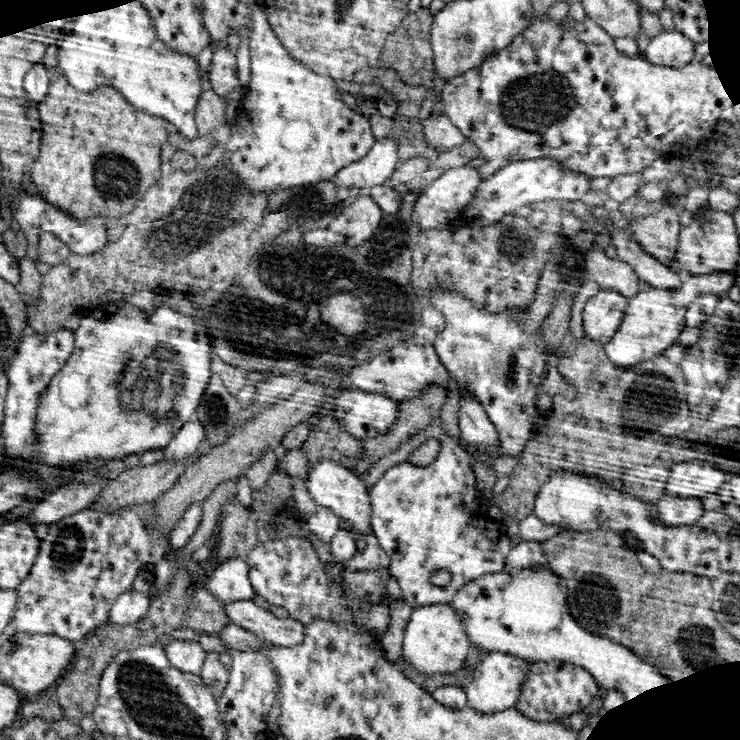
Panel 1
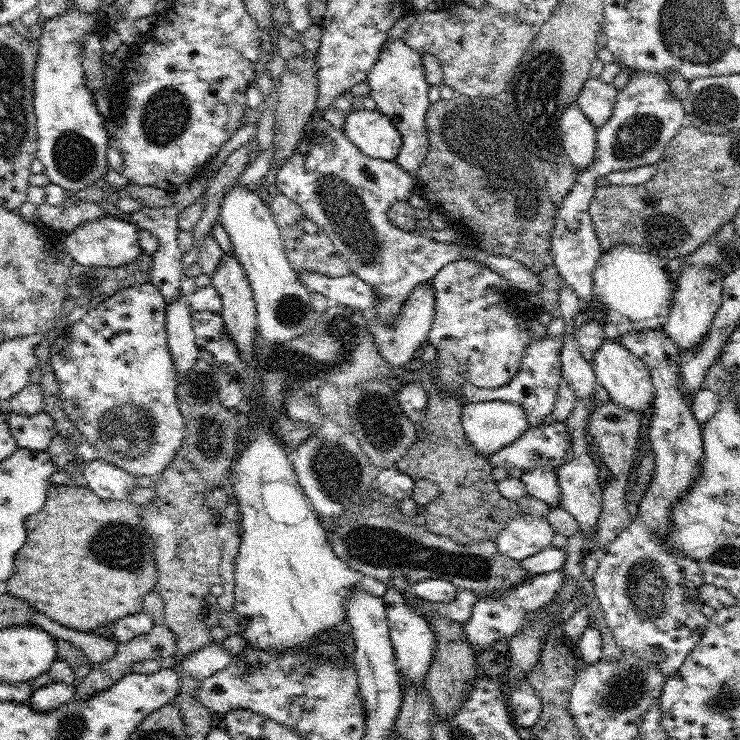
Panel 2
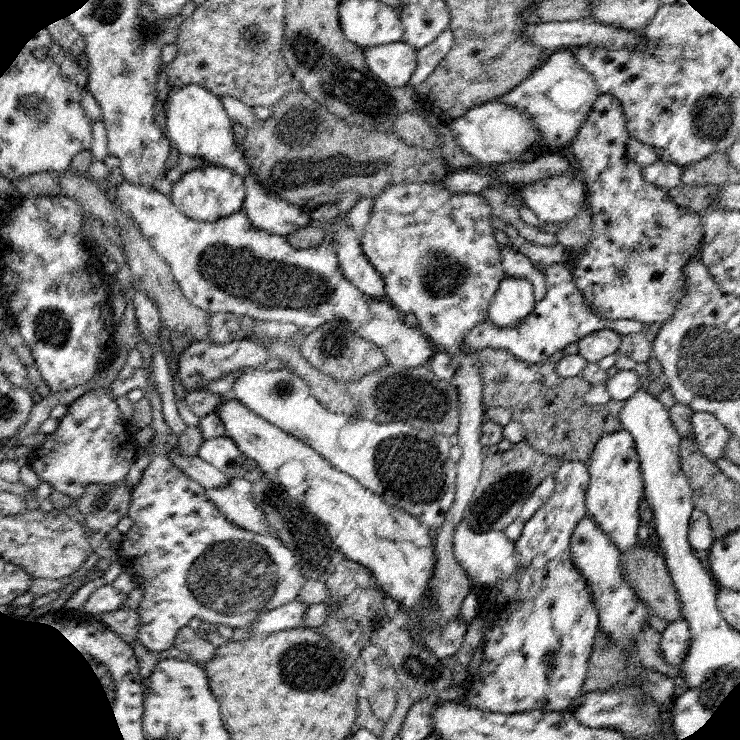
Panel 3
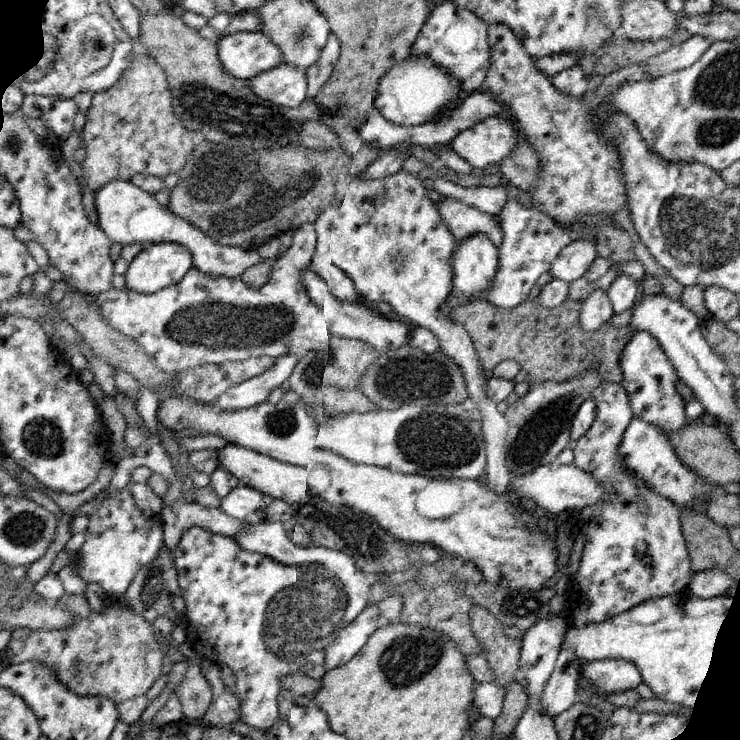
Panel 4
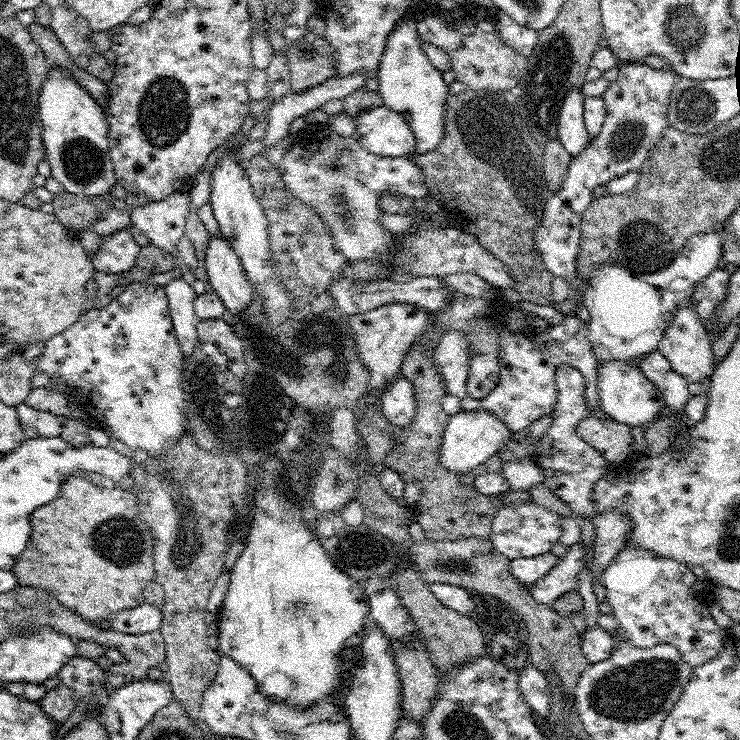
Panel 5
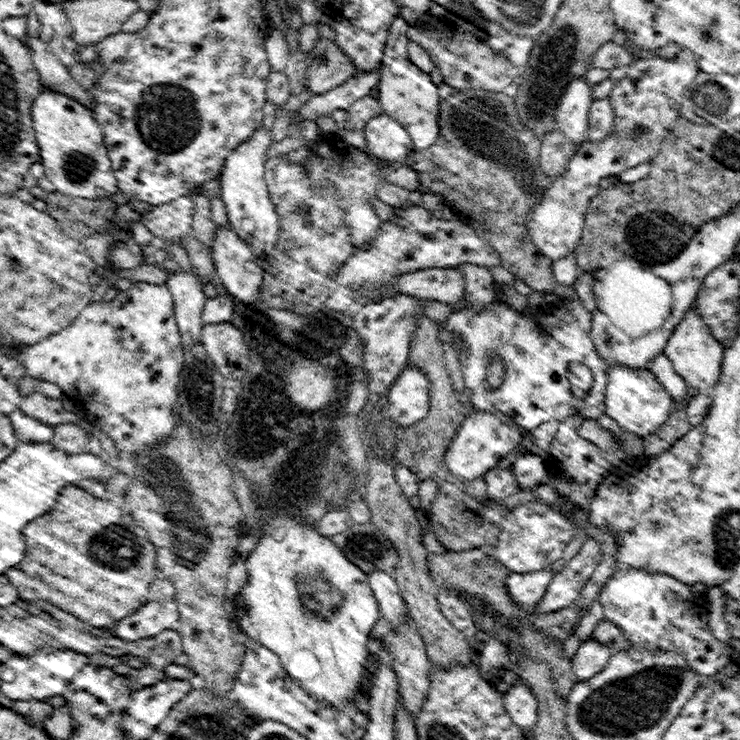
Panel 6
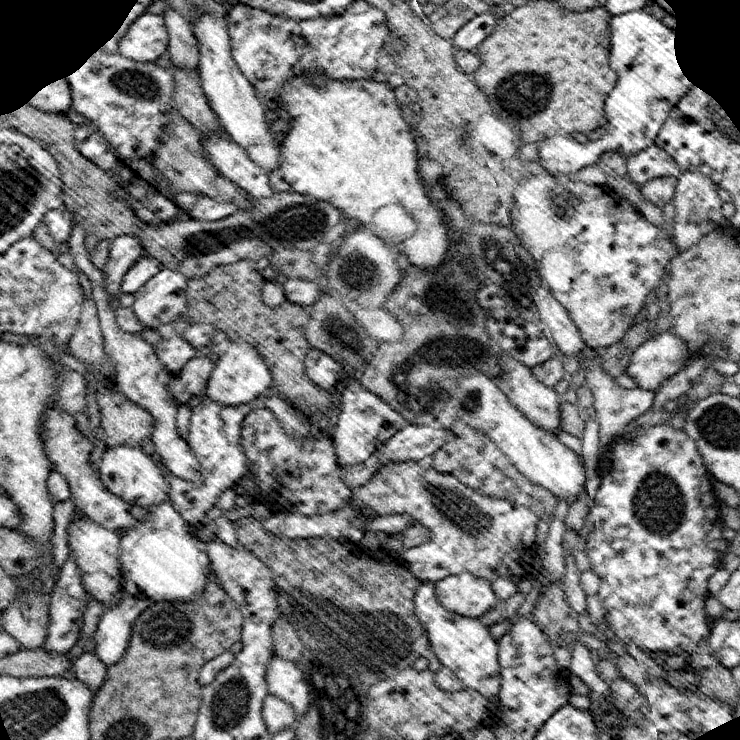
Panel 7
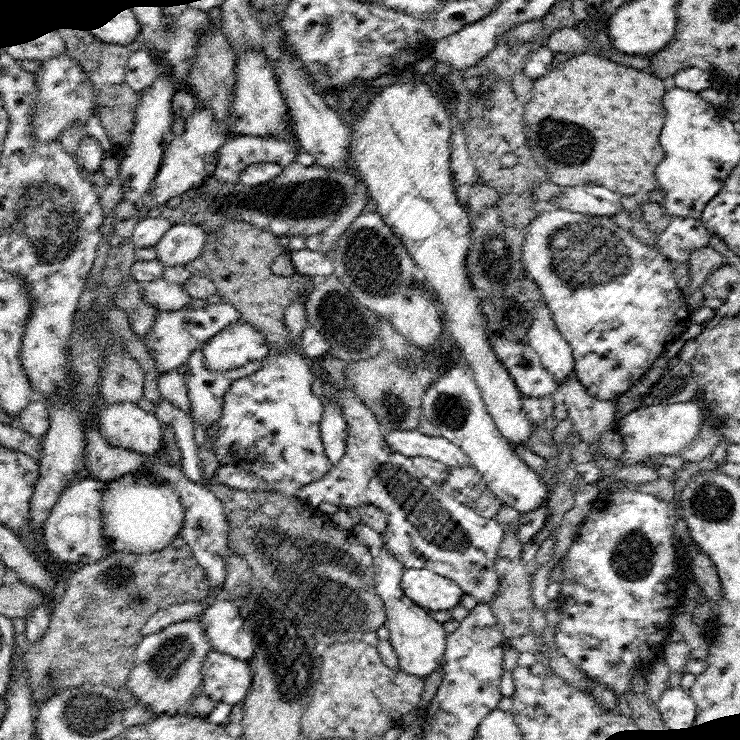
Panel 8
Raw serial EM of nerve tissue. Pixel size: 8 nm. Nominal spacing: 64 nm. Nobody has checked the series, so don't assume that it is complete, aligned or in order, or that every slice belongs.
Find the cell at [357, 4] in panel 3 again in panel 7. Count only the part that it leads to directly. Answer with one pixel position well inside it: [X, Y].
[277, 716]

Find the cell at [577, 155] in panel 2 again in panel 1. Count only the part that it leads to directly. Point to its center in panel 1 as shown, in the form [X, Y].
[698, 479]

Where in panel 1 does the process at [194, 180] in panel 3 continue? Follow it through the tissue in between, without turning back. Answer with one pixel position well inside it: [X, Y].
[602, 314]

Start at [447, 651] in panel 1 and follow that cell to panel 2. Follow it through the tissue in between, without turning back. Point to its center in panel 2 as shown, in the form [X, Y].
[627, 379]

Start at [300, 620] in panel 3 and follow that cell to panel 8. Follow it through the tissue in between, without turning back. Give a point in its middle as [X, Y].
[595, 200]

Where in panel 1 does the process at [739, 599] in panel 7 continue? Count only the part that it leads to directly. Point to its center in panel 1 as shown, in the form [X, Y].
[616, 13]

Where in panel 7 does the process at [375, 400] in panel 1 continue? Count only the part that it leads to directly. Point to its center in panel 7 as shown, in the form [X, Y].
[321, 368]

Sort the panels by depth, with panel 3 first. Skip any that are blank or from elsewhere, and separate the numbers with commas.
3, 4, 8, 2, 7, 5, 6, 1

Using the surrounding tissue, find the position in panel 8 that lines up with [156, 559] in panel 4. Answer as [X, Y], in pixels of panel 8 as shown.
[646, 400]

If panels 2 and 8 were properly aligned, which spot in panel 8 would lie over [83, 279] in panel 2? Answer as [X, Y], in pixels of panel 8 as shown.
[672, 388]

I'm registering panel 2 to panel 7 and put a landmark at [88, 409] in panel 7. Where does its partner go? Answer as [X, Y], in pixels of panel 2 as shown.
[641, 463]

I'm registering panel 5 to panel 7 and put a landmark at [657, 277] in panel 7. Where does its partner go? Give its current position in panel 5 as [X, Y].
[81, 324]

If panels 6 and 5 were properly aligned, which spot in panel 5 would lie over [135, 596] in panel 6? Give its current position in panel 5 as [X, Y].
[131, 592]

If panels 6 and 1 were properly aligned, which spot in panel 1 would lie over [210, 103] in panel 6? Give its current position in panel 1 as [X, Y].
[563, 133]

